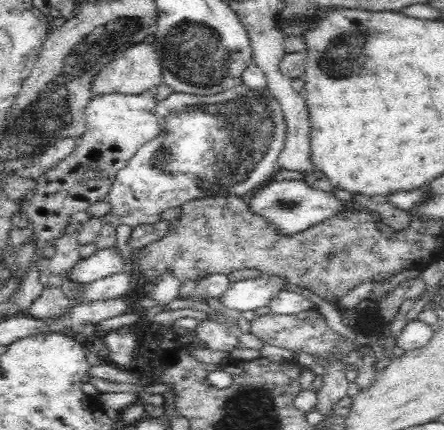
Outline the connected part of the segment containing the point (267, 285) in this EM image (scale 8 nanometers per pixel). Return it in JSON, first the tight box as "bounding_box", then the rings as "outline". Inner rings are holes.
{"bounding_box":[219,277,287,311],"outline":[[[275,277],[245,279],[231,282],[231,286],[220,295],[219,303],[231,311],[251,311],[259,307],[268,307],[271,297],[284,289],[287,282]]]}

